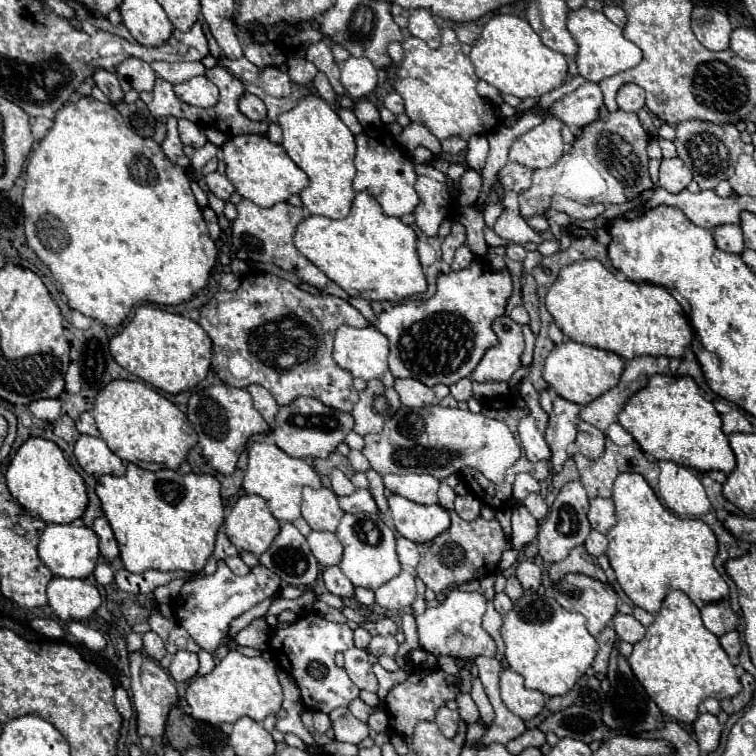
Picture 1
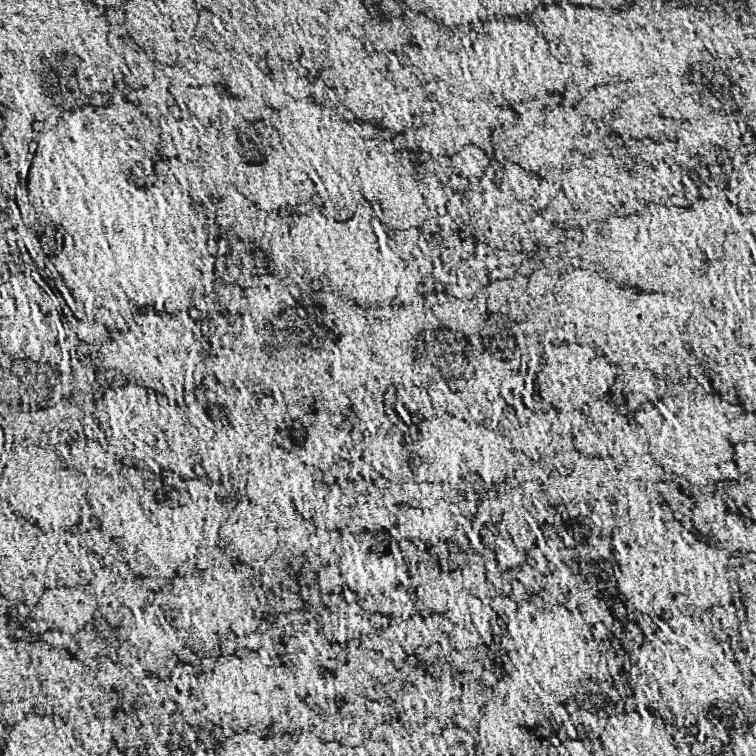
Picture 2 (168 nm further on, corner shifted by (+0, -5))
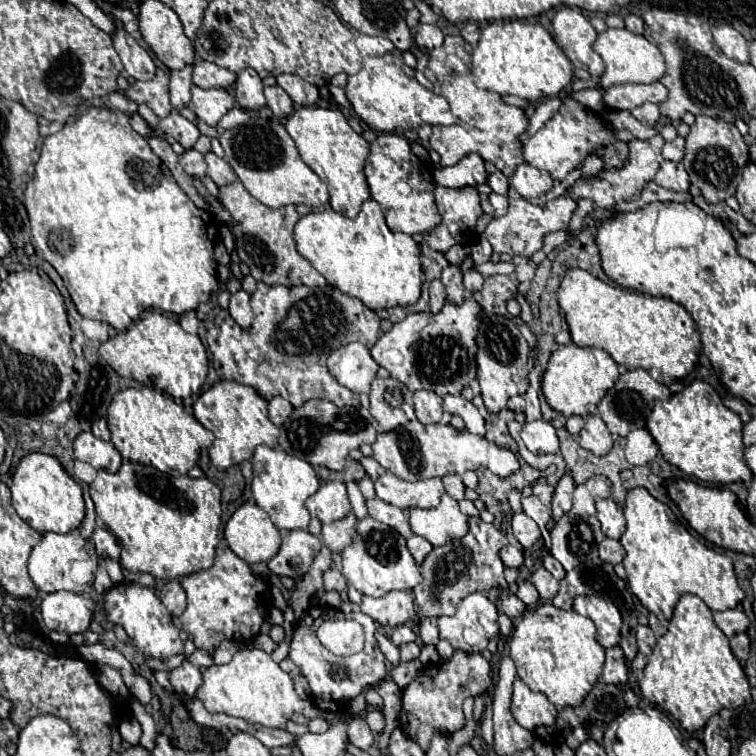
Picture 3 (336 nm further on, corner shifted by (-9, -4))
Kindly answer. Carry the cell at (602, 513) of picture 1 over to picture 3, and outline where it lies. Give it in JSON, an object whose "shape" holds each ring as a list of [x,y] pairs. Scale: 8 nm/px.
{"shape":[[[613,499],[597,501],[597,519],[601,521],[603,533],[611,539],[619,539],[625,531],[625,517],[623,507],[617,505]]]}

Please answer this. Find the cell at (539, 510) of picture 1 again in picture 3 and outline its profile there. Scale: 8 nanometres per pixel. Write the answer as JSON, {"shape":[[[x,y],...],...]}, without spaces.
{"shape":[[[535,495],[521,499],[521,503],[523,503],[523,513],[527,513],[541,529],[545,529],[547,523],[551,521],[551,511]]]}

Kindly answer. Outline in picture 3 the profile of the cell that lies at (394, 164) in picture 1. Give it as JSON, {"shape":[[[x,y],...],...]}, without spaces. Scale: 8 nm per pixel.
{"shape":[[[381,133],[371,143],[371,153],[365,161],[365,177],[371,189],[371,197],[381,205],[387,219],[387,227],[391,231],[415,235],[415,233],[427,233],[435,225],[439,225],[441,215],[433,199],[433,189],[435,189],[433,175],[411,153],[405,137],[399,137],[395,133]]]}

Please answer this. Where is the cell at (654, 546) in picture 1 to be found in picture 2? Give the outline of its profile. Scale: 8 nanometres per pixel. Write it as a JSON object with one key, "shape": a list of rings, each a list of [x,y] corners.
{"shape":[[[626,482],[618,490],[614,518],[616,518],[616,528],[612,530],[612,536],[610,536],[610,544],[612,544],[610,562],[614,566],[618,588],[634,606],[634,610],[638,610],[640,614],[648,614],[652,620],[660,620],[668,602],[676,596],[686,596],[692,604],[698,606],[700,612],[708,612],[712,608],[724,608],[734,600],[734,590],[724,576],[724,564],[726,564],[724,554],[718,548],[708,546],[706,542],[700,542],[682,524],[674,522],[658,506],[652,492],[642,482]]]}

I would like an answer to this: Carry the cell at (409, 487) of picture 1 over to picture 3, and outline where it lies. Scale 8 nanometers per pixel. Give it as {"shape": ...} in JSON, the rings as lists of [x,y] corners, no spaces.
{"shape":[[[387,471],[375,481],[375,491],[379,499],[393,503],[401,509],[411,509],[411,507],[431,509],[441,503],[441,495],[445,493],[445,487],[441,479],[411,483],[411,481],[397,479],[393,473]]]}

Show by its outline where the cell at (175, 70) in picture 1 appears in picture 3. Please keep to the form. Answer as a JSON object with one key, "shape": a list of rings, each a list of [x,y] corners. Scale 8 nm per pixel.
{"shape":[[[197,61],[195,63],[193,83],[203,87],[203,89],[211,89],[211,87],[227,89],[229,85],[235,83],[235,79],[237,79],[235,73],[231,73],[229,69],[223,69],[215,63],[209,63],[209,61]]]}

